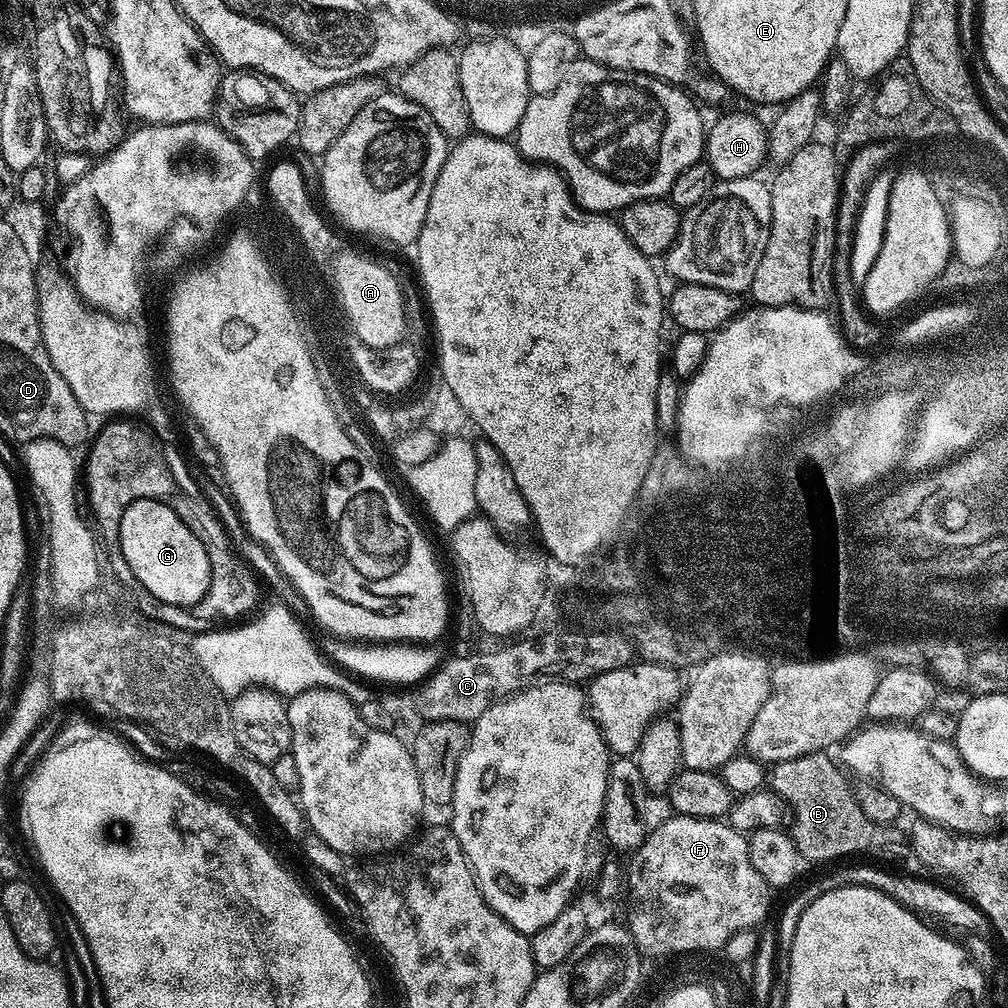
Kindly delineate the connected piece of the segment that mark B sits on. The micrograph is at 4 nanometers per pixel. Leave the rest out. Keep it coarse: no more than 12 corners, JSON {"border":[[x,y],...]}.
{"border":[[825,751],[775,764],[805,861],[905,845]]}

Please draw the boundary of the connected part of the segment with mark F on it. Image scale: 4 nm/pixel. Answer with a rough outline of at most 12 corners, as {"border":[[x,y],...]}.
{"border":[[669,815],[631,853],[652,952],[763,925],[745,833]]}

